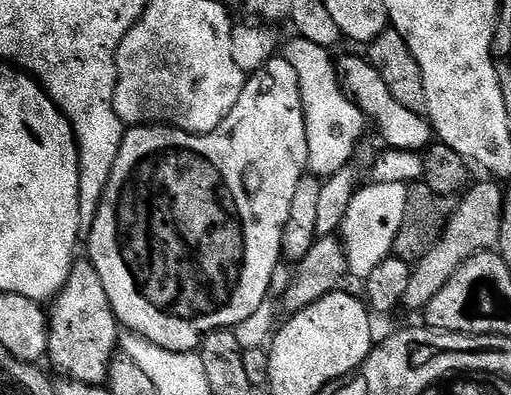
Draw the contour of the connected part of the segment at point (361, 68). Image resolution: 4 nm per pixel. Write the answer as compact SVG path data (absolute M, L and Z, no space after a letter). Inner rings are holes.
M364 56L361 57L340 57L336 58L337 74L341 80L341 87L345 94L353 100L362 113L370 122L377 121L377 129L381 132L384 143L390 149L407 151L408 153L421 153L429 149L434 144L435 134L433 126L422 114L415 111L407 111L403 103L391 95L391 90L387 88L387 83L379 76L379 71L375 71L373 64Z

